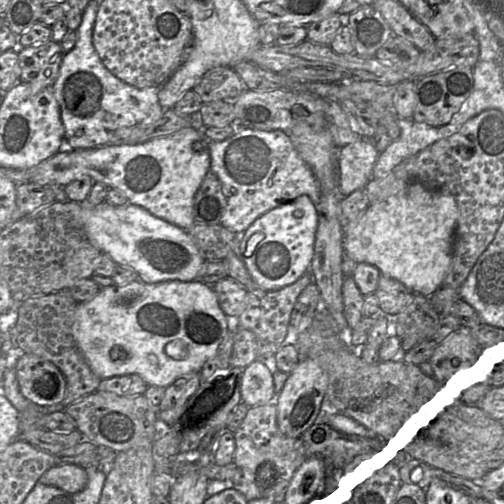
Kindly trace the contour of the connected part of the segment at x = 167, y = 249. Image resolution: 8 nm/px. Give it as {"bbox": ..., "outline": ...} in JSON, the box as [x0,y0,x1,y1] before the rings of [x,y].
{"bbox":[79,200,205,284],"outline":[[[86,200],[79,203],[84,207],[84,230],[90,242],[117,265],[135,270],[142,282],[153,284],[197,278],[205,260],[187,231],[131,203],[124,206],[115,206],[106,201],[95,206],[89,205]]]}

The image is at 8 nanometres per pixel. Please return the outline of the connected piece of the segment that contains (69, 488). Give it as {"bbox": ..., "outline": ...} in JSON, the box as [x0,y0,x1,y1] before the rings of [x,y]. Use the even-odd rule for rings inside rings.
{"bbox":[38,464,88,493],"outline":[[[62,464],[46,471],[38,482],[68,493],[78,493],[86,486],[88,475],[87,471],[79,465]]]}

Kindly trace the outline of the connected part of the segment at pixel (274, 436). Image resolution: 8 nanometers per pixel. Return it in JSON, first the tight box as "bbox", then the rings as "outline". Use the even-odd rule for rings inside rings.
{"bbox":[233,401,305,502],"outline":[[[275,401],[249,407],[248,412],[234,433],[235,452],[233,462],[241,469],[243,482],[237,488],[246,499],[274,499],[283,502],[295,472],[305,462],[301,438],[293,439],[284,435],[278,425]]]}

